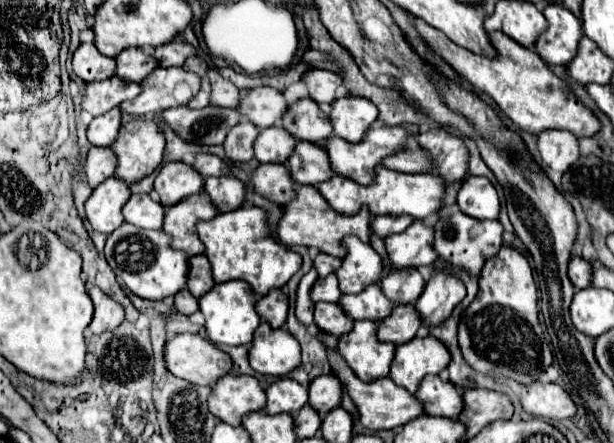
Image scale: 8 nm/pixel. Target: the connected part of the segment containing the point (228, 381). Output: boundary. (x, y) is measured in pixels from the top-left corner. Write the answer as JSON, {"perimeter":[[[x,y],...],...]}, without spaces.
{"perimeter":[[[226,374],[212,386],[208,406],[216,418],[230,426],[238,426],[244,414],[266,406],[266,394],[258,378]]]}

